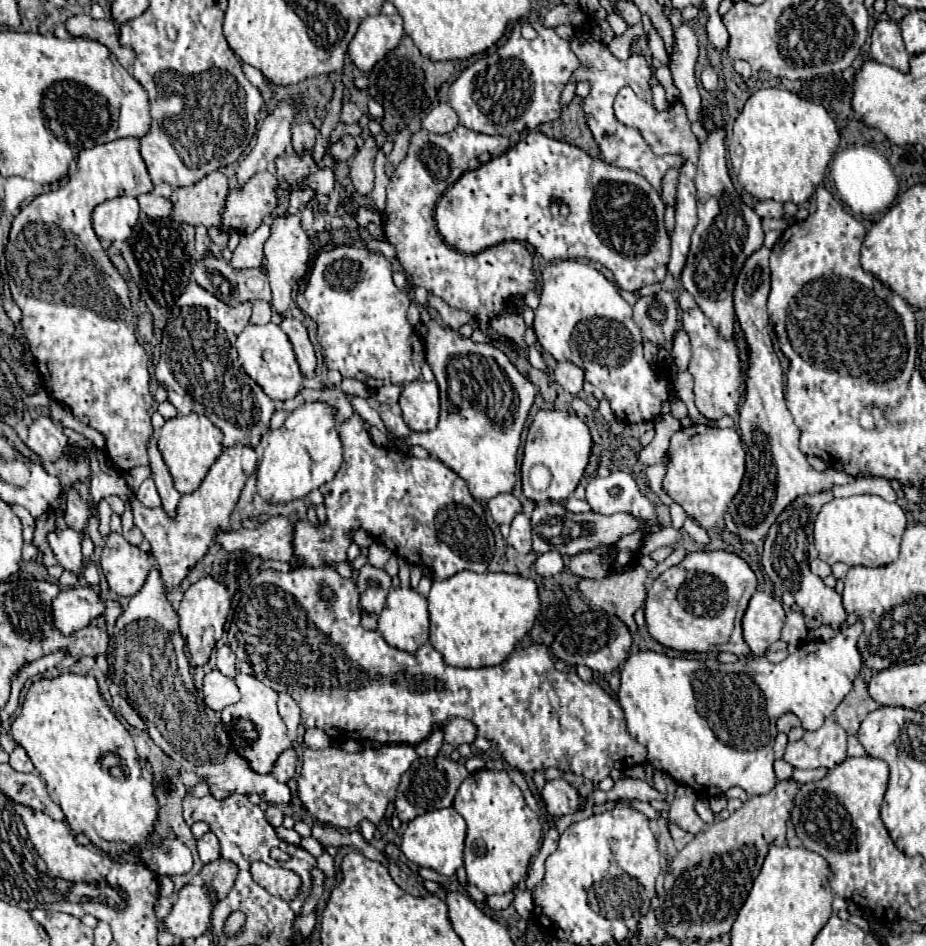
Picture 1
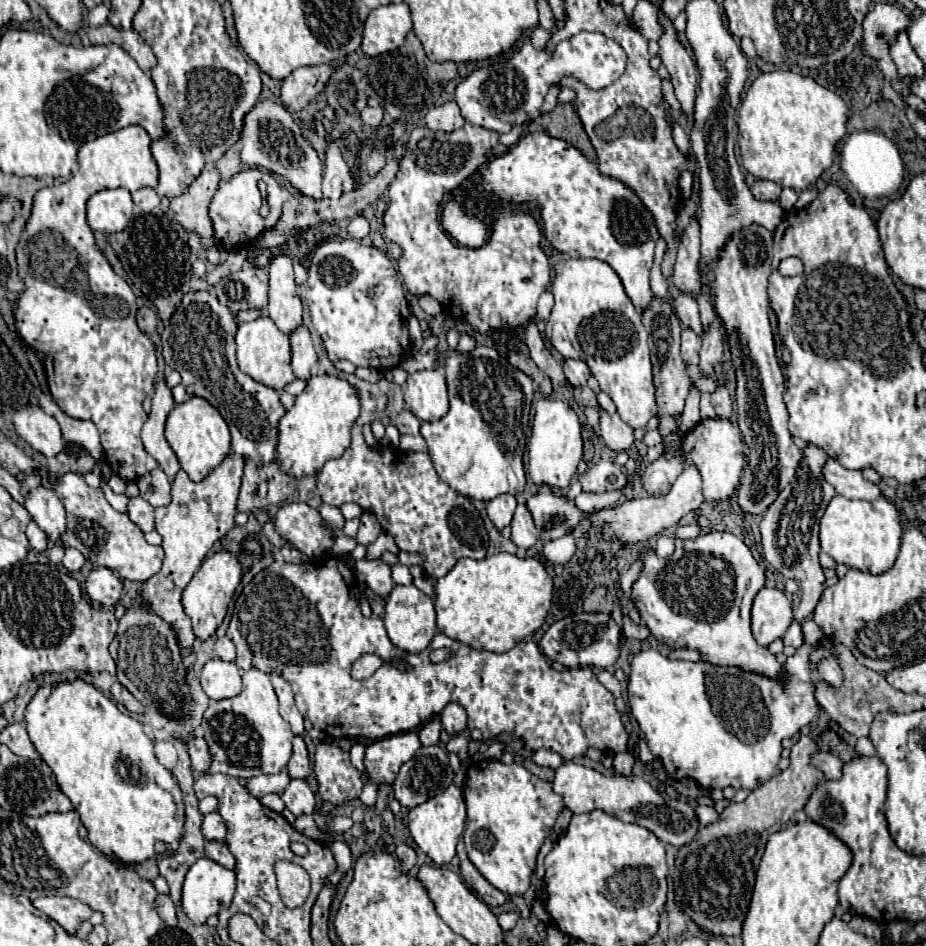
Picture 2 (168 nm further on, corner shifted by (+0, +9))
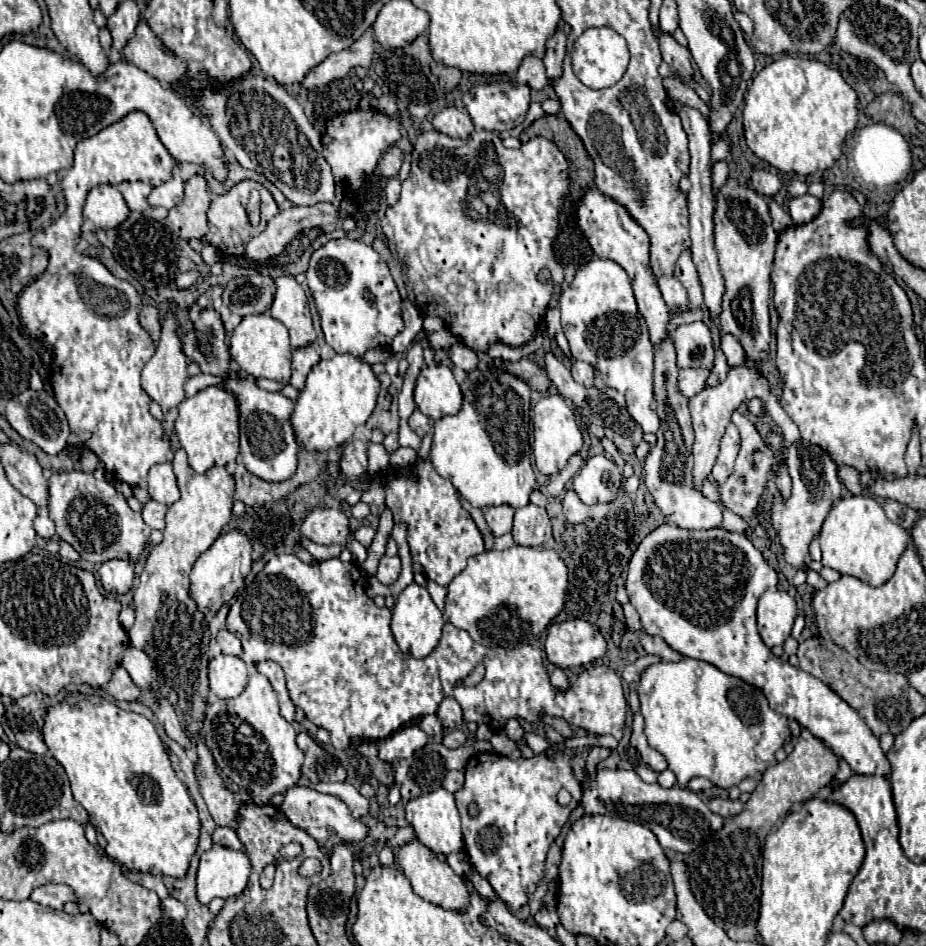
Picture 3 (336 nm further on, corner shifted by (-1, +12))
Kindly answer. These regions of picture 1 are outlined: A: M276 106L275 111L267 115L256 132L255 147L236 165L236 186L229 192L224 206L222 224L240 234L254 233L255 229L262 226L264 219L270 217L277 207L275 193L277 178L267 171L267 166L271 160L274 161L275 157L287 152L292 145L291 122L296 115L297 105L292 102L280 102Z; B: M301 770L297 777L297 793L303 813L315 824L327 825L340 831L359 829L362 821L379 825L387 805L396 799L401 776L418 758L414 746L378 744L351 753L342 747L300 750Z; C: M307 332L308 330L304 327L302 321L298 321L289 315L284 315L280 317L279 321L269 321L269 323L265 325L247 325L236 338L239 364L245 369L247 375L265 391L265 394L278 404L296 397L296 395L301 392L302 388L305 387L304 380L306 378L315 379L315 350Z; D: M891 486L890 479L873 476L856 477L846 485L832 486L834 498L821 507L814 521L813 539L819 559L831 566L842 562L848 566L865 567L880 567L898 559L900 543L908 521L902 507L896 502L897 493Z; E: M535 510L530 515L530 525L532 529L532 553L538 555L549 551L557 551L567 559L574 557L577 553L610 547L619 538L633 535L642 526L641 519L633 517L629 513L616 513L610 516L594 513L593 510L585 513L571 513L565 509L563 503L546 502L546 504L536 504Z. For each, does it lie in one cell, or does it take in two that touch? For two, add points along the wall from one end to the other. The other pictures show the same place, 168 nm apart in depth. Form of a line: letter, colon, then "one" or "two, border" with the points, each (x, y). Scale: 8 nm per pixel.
A: two, border (266, 170), (256, 172), (240, 188), (233, 190)
B: one
C: two, border (279, 321), (279, 326), (287, 335), (296, 356), (298, 367), (305, 378)
D: two, border (834, 498), (869, 493), (895, 502)
E: one

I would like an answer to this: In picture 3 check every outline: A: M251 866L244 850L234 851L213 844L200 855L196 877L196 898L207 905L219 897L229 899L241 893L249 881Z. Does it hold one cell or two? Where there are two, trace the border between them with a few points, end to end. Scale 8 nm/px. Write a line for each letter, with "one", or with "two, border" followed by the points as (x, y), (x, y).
A: one

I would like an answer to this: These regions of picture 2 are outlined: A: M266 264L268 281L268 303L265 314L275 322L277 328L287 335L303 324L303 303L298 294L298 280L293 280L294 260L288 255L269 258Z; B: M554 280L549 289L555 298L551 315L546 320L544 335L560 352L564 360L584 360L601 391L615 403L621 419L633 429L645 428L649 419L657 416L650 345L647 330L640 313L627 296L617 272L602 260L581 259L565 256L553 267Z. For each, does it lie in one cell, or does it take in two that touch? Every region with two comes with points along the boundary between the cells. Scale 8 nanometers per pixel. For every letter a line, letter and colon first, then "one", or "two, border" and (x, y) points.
A: one
B: one

